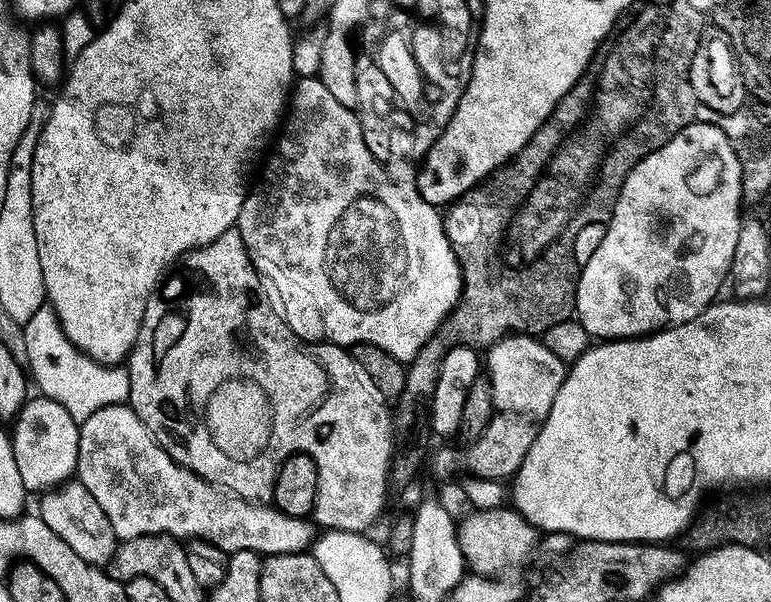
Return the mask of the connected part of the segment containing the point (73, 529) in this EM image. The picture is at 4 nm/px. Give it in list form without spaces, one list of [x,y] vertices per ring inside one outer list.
[[[70,480],[45,491],[39,500],[40,506],[36,510],[40,520],[58,534],[83,561],[96,567],[105,567],[111,563],[118,541],[109,518],[86,486],[82,486],[78,480]]]

